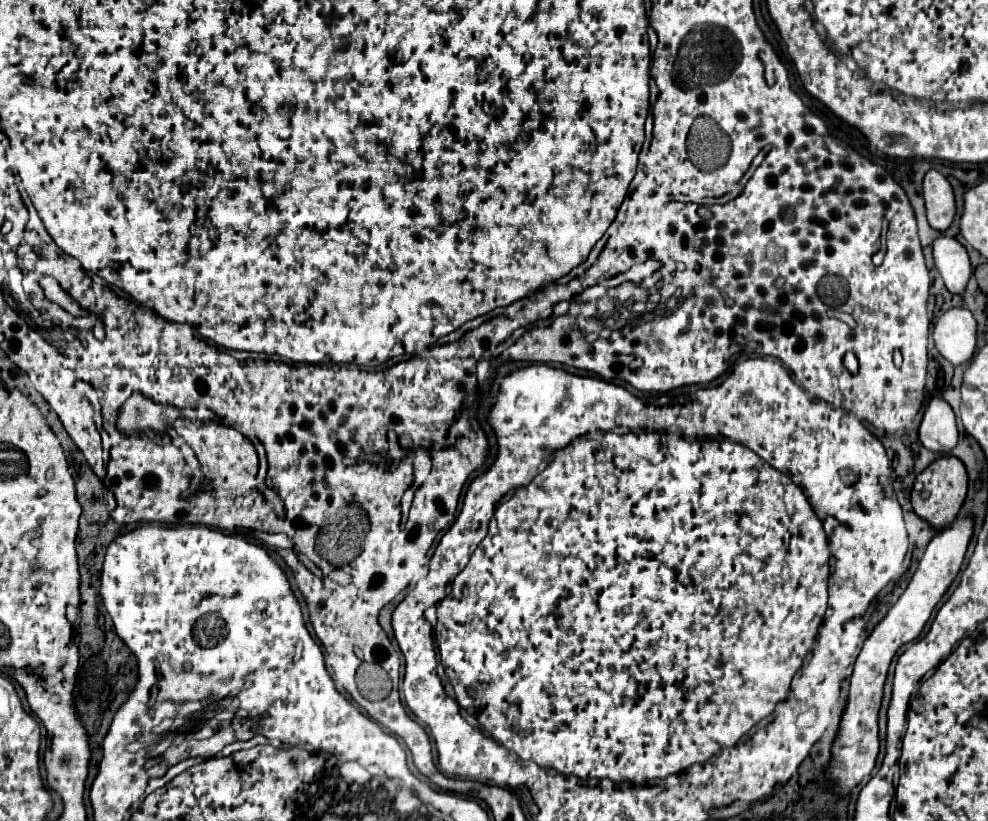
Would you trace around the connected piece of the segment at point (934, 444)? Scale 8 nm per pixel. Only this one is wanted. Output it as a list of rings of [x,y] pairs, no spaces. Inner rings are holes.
[[[934,397],[928,403],[918,429],[918,437],[926,449],[938,455],[948,455],[956,447],[958,443],[956,417],[952,407],[942,397]]]

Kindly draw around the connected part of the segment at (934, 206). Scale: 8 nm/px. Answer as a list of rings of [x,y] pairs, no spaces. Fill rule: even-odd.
[[[930,169],[924,177],[924,199],[930,227],[944,233],[954,221],[956,201],[950,183],[936,169]]]

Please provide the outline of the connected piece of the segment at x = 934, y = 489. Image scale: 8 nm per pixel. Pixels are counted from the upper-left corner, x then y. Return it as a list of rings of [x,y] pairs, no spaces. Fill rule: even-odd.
[[[940,457],[936,459],[930,467],[926,467],[914,481],[912,487],[912,507],[914,513],[924,519],[926,523],[930,523],[936,531],[946,529],[946,525],[952,525],[952,521],[956,519],[964,497],[966,497],[966,487],[968,485],[968,477],[966,477],[966,469],[964,465],[956,459],[956,457]]]

